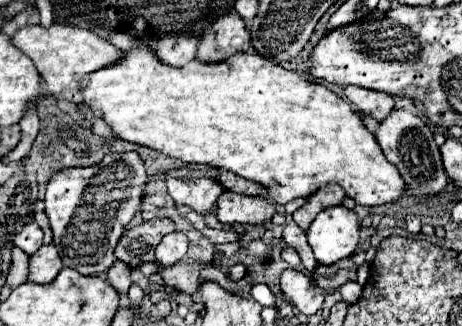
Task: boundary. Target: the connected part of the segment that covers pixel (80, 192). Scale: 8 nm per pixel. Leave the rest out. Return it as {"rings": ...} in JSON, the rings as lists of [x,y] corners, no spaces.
{"rings":[[[124,152],[106,156],[104,162],[90,168],[70,168],[52,176],[46,188],[46,216],[54,232],[54,246],[66,268],[80,272],[82,276],[98,276],[116,262],[114,246],[118,244],[128,222],[142,204],[142,188],[146,184],[146,168],[136,152]]]}

